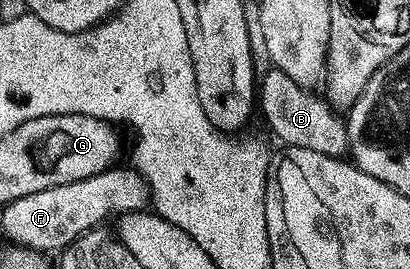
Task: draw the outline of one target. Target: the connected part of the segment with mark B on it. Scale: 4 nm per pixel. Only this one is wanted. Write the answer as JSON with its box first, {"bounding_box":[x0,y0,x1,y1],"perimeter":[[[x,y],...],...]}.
{"bounding_box":[259,69,349,157],"perimeter":[[[269,69],[265,76],[259,79],[259,115],[265,118],[265,123],[282,139],[285,147],[302,147],[315,149],[315,153],[323,153],[341,157],[348,152],[349,140],[345,137],[345,119],[320,94],[295,85],[287,73]]]}

